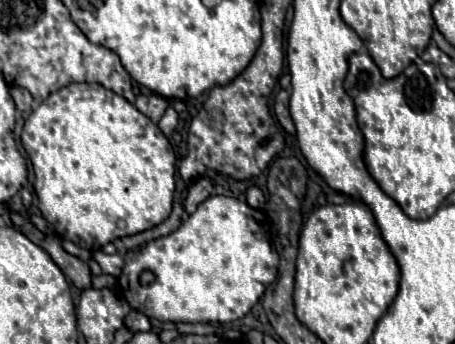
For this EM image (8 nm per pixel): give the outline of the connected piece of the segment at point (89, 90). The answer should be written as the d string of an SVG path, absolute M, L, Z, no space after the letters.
M68 84L68 86L60 88L58 92L50 94L30 114L30 118L24 124L24 130L22 130L20 138L22 138L22 146L24 146L26 154L32 160L35 174L33 186L34 193L37 196L37 207L48 223L56 228L56 232L58 232L60 238L72 240L74 244L95 252L102 249L108 242L116 240L116 238L124 238L124 236L132 236L132 234L150 230L150 228L158 226L160 222L164 222L170 216L172 202L174 202L174 188L176 188L176 182L174 182L174 172L176 172L176 168L174 168L174 162L176 162L174 150L172 150L168 138L162 134L162 130L148 116L144 116L140 110L136 110L136 106L132 106L126 98L118 96L116 92L106 90L100 84Z

